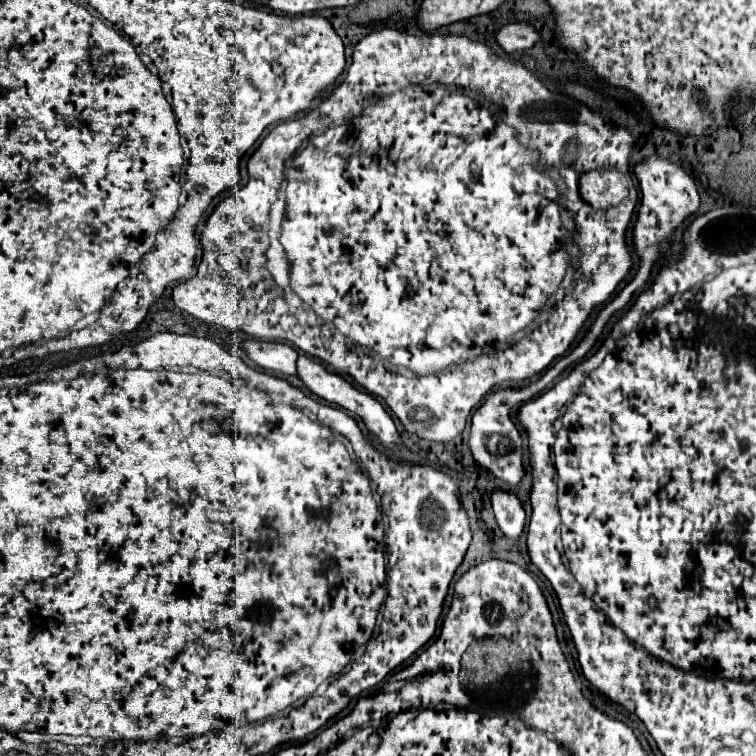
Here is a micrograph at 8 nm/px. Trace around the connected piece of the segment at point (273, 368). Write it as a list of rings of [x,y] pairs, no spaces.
[[[244,342],[242,344],[250,356],[250,360],[270,372],[280,372],[286,376],[296,376],[296,360],[298,360],[298,352],[288,346],[288,344],[280,344],[280,342]]]

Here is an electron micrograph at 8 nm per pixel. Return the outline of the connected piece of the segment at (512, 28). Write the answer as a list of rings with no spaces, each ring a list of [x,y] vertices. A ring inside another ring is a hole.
[[[516,22],[516,24],[506,24],[498,30],[496,34],[498,44],[504,48],[504,52],[518,52],[518,50],[528,50],[540,40],[540,32],[526,22]]]

